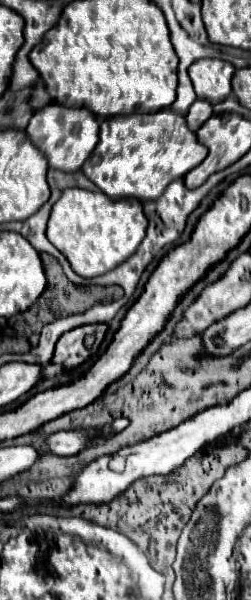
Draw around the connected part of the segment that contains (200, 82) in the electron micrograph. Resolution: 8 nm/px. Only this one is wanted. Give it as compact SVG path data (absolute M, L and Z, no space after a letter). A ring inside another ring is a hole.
M217 58L197 60L193 66L189 66L189 78L195 86L197 98L209 100L211 104L221 102L231 94L233 74L235 68L229 62Z

